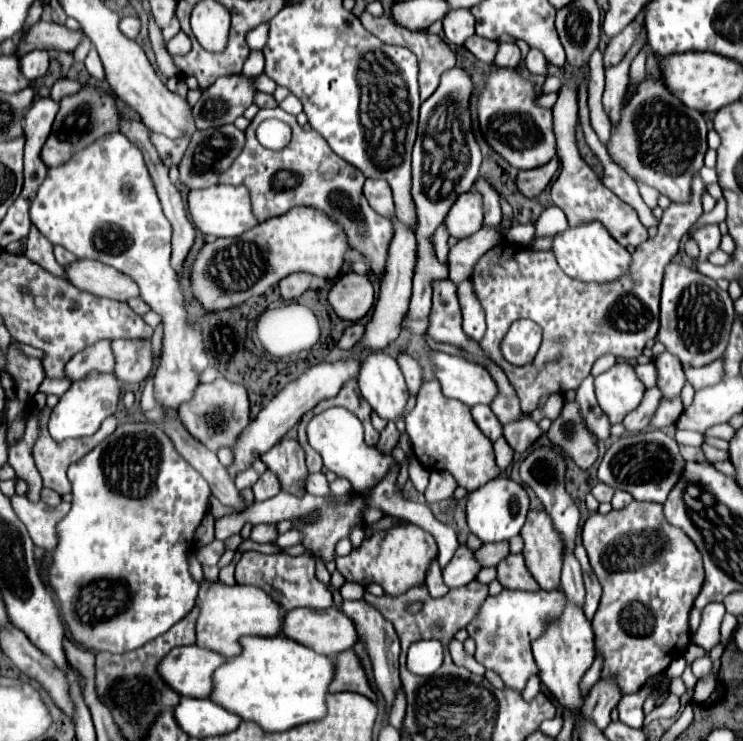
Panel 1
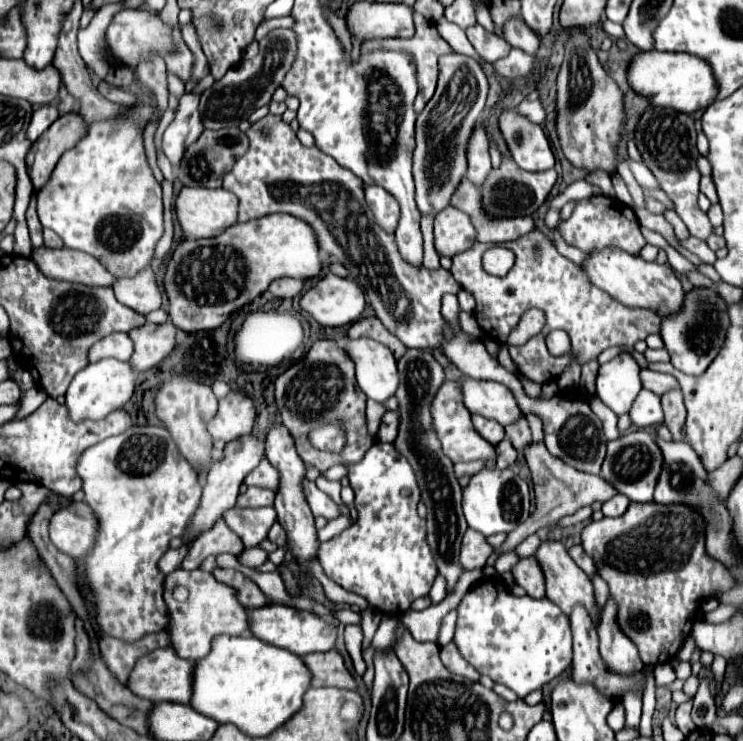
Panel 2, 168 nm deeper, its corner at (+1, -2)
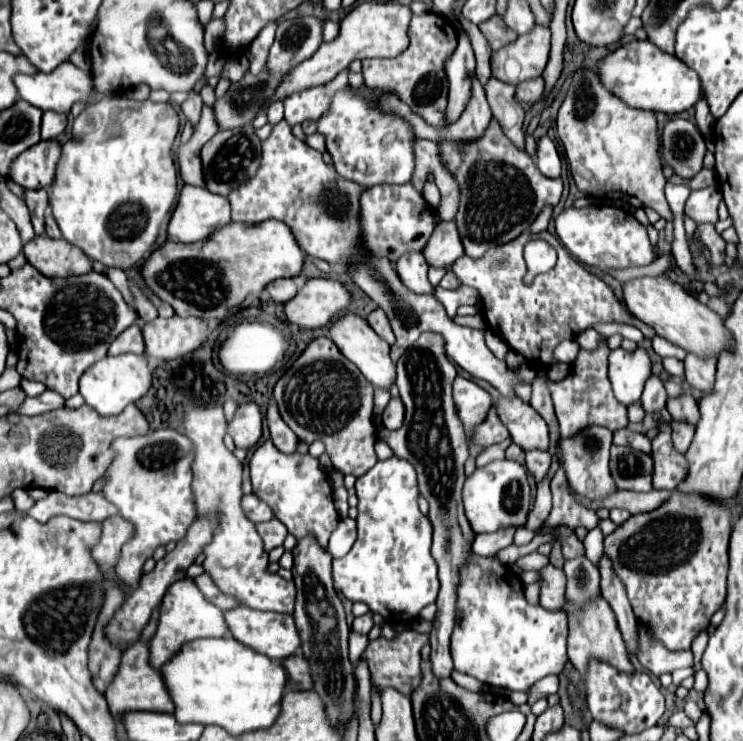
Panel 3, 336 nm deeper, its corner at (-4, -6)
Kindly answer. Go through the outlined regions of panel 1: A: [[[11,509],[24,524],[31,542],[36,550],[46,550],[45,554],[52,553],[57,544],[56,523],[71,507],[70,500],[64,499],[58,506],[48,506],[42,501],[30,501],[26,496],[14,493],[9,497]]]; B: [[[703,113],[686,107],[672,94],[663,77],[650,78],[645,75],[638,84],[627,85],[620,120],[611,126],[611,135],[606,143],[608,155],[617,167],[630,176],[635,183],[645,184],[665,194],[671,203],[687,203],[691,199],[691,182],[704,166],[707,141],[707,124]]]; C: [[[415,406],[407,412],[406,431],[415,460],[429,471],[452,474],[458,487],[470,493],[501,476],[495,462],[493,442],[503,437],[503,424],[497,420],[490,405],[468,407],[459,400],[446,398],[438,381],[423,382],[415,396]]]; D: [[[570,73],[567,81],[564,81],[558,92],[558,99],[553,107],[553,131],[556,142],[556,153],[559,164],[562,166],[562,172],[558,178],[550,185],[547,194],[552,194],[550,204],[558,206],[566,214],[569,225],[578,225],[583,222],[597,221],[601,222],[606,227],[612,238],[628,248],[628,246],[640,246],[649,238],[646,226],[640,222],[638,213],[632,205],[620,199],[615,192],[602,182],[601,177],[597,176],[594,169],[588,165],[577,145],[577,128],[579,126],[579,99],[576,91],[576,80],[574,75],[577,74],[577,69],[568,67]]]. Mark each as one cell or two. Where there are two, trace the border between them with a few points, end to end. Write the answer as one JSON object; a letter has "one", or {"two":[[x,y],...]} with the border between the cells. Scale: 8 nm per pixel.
{"A":"one","B":"one","C":{"two":[[471,407],[469,412],[475,425],[492,443]]},"D":"one"}

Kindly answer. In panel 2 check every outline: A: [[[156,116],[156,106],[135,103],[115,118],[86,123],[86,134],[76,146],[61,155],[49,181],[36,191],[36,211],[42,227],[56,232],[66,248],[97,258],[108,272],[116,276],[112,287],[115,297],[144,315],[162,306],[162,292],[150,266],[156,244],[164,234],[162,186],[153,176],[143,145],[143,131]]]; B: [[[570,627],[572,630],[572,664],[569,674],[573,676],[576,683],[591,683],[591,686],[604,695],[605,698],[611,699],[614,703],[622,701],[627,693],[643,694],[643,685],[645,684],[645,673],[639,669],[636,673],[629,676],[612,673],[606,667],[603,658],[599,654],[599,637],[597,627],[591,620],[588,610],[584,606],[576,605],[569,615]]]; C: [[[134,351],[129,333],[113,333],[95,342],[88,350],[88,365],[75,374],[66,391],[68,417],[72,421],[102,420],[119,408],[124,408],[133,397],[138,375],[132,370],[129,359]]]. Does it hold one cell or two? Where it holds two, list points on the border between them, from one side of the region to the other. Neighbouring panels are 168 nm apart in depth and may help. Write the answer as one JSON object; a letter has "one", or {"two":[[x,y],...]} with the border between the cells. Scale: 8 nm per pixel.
{"A":{"two":[[149,266],[146,266],[133,276],[116,278]]},"B":"one","C":{"two":[[127,362],[114,357],[102,357],[88,363]]}}

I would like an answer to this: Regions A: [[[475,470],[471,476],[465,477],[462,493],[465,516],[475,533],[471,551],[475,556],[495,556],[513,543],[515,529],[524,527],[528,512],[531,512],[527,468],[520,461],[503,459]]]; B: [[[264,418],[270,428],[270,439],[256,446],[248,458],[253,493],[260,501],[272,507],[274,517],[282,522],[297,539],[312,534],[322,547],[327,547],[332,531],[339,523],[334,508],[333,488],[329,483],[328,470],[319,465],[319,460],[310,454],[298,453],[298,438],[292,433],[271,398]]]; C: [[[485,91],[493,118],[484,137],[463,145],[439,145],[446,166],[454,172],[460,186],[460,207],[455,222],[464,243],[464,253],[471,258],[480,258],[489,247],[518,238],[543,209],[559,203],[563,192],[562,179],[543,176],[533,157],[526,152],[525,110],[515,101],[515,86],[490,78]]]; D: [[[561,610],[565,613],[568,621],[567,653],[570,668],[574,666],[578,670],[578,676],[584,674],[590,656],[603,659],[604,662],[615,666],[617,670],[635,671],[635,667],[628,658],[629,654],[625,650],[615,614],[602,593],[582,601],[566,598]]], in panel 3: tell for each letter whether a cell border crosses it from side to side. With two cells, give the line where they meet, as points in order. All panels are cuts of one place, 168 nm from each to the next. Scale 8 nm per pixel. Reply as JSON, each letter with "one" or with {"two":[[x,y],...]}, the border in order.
{"A":{"two":[[514,529],[503,528],[494,532],[475,535]]},"B":{"two":[[271,440],[283,453],[288,454],[296,451]]},"C":{"two":[[493,118],[498,122],[501,131],[517,146],[524,149]]},"D":"one"}

